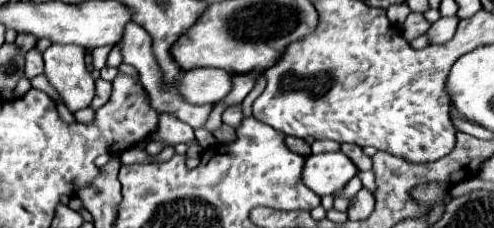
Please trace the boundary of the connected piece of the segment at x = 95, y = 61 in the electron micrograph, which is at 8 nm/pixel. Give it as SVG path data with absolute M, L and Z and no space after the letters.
M104 46L104 48L96 48L96 50L92 52L92 66L94 66L94 70L104 68L104 64L106 64L106 56L108 56L110 50L112 50L112 46Z

